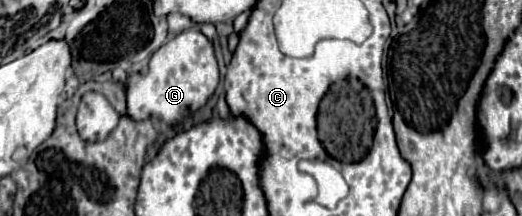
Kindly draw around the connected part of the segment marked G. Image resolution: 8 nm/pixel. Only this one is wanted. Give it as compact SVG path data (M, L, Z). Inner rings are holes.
M188 29L162 45L150 59L150 69L146 75L130 73L126 81L128 91L128 111L134 119L158 117L164 123L178 123L188 113L200 109L208 97L214 93L220 81L218 63L214 57L212 41L198 29Z

